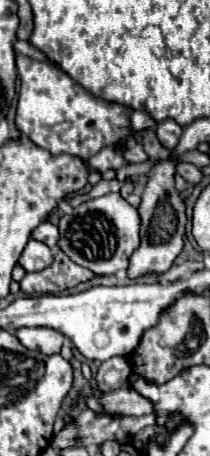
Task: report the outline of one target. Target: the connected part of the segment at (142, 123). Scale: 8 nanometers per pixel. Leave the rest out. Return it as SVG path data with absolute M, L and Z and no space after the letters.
M136 110L136 112L132 114L132 128L134 128L136 132L144 132L146 128L154 130L154 126L156 126L156 122L150 120L150 116L146 116L146 112Z

